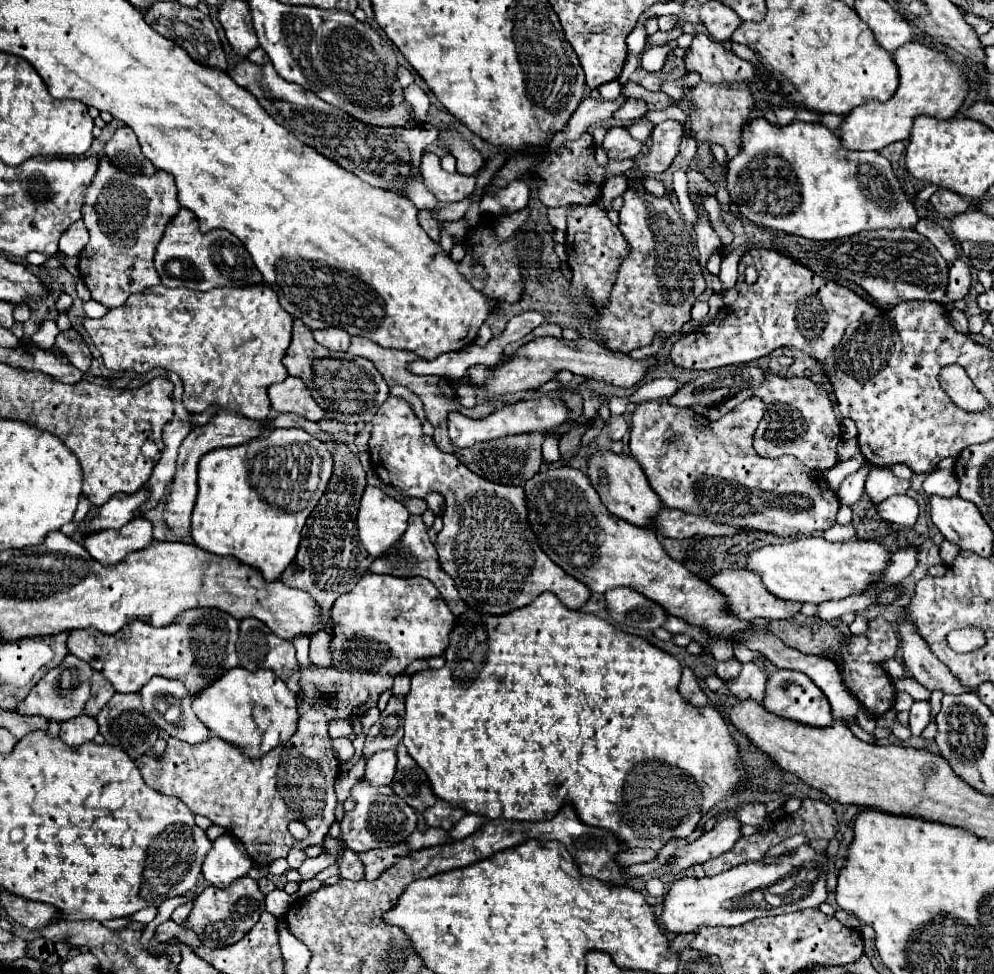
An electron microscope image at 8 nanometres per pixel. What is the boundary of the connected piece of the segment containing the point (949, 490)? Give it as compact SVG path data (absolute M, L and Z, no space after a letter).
M936 469L924 481L923 490L928 497L938 495L942 498L952 498L958 496L958 480L954 472Z

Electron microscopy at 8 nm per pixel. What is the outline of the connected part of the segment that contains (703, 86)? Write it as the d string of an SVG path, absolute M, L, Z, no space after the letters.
M626 82L624 84L624 96L628 98L642 98L648 104L648 110L664 110L670 106L678 106L688 114L688 128L694 140L698 142L698 154L696 154L696 168L700 172L706 172L712 168L714 156L712 156L712 144L724 146L728 158L734 158L738 154L738 146L742 142L742 128L746 120L750 120L750 114L754 110L754 96L750 92L750 84L746 82L732 82L732 84L708 84L708 82L698 82L692 88L686 88L682 100L674 100L672 96L664 92L650 92L642 88L640 84Z

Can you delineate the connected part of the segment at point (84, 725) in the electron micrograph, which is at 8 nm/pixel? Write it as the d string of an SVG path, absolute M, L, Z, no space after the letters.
M88 714L76 716L74 720L66 720L62 722L62 728L60 728L60 738L68 746L80 746L84 742L90 742L94 740L96 734L98 734L98 722Z

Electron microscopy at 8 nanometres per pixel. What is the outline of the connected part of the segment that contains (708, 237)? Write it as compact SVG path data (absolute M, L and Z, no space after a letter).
M698 216L696 234L698 234L698 236L696 236L696 244L698 244L698 252L700 252L698 264L700 264L702 272L708 274L708 272L706 272L706 262L708 262L708 258L710 258L714 252L716 252L716 254L722 252L722 242L720 242L718 234L712 230L712 226L710 226L710 222L708 222L706 216Z

